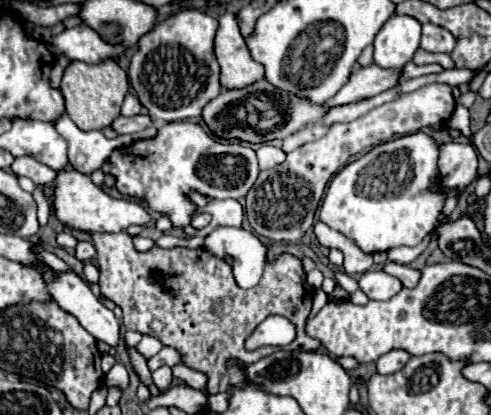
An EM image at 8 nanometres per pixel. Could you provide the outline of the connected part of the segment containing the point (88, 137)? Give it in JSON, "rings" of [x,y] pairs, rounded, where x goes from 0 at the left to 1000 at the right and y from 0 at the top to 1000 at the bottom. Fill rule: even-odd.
{"rings":[[[126,275],[110,308],[118,313],[122,328],[130,328],[138,337],[138,381],[151,410],[183,424],[187,414],[204,410],[204,400],[212,395],[212,386],[220,386],[220,376],[244,357],[244,352],[261,352],[269,337],[281,333],[305,333],[318,328],[318,304],[314,308],[297,308],[289,323],[273,323],[273,328],[236,328],[236,333],[216,333],[204,313],[187,313],[187,318],[171,318],[163,313],[138,275]]]}

